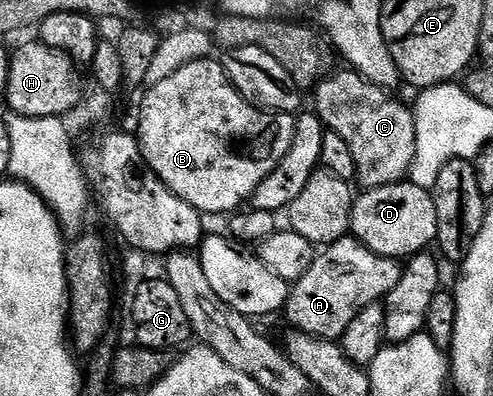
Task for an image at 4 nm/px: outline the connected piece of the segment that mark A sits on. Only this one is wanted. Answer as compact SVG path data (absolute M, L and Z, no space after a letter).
M352 236L337 240L316 253L309 272L290 287L285 307L288 327L309 336L342 339L345 328L353 324L361 308L383 302L402 279L403 266L396 259L375 254Z

